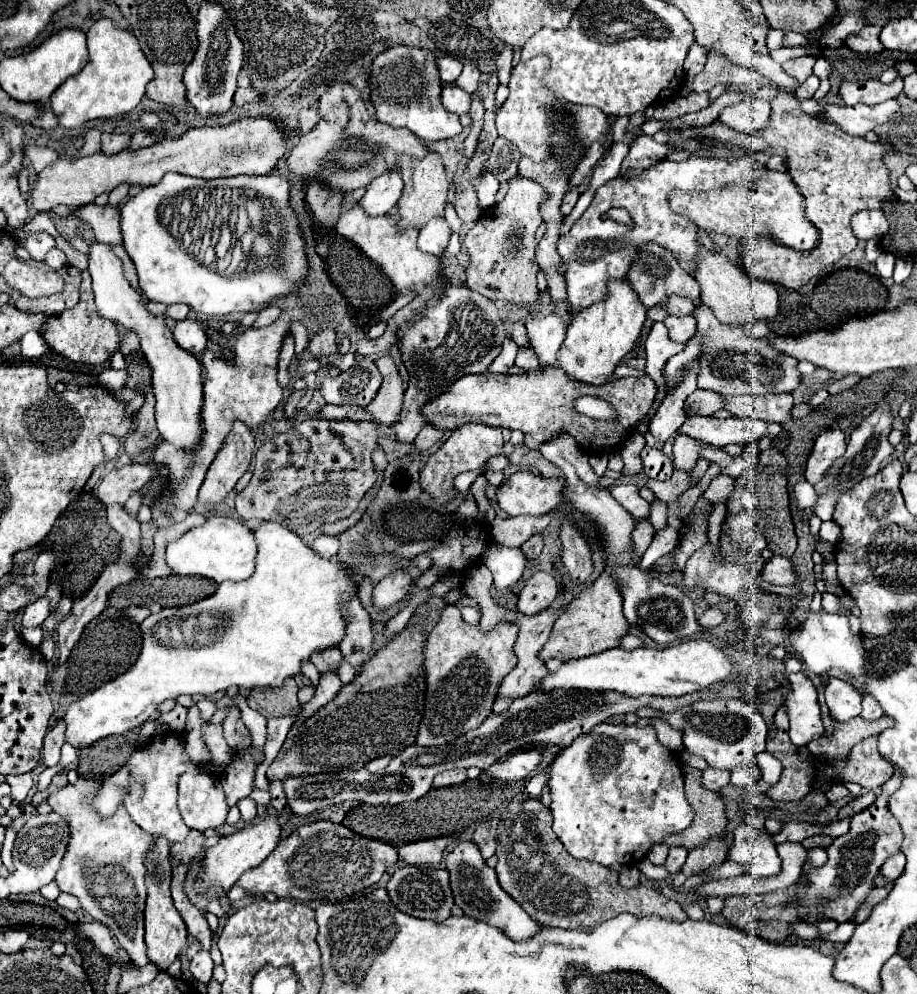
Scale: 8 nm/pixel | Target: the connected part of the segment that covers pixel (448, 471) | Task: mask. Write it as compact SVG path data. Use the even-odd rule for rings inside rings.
M467 423L457 427L451 437L429 457L427 465L423 467L421 473L421 489L425 493L429 493L437 503L451 503L457 495L455 489L455 477L467 471L479 471L483 473L485 463L495 457L495 455L503 455L503 435L499 427L489 427L489 425L481 425L481 423Z

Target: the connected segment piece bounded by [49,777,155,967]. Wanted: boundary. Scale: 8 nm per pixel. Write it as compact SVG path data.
M79 777L75 785L67 785L49 797L53 811L69 825L69 845L55 881L63 893L75 895L95 921L111 929L133 965L145 967L149 963L143 943L143 911L147 899L145 857L155 839L129 817L123 805L117 807L113 817L101 817L91 805L99 789L101 781Z

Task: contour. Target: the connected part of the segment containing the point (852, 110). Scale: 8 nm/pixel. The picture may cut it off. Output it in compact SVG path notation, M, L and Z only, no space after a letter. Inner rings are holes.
M895 99L883 101L879 105L855 105L855 107L839 107L839 105L823 105L825 119L839 125L843 131L855 137L865 137L877 125L891 121L899 113L899 103Z

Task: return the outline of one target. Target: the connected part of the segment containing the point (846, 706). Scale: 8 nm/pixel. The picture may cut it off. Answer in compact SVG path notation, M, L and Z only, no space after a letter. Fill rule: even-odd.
M831 677L825 687L825 703L829 707L829 715L841 723L861 713L861 695L837 677Z

